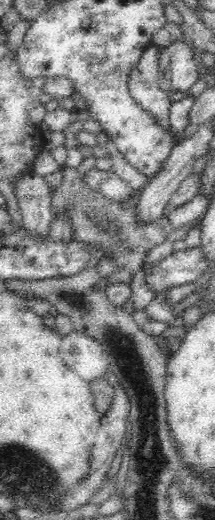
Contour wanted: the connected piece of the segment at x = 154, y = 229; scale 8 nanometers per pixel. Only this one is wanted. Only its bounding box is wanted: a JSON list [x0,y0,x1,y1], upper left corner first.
[52,165,171,312]

